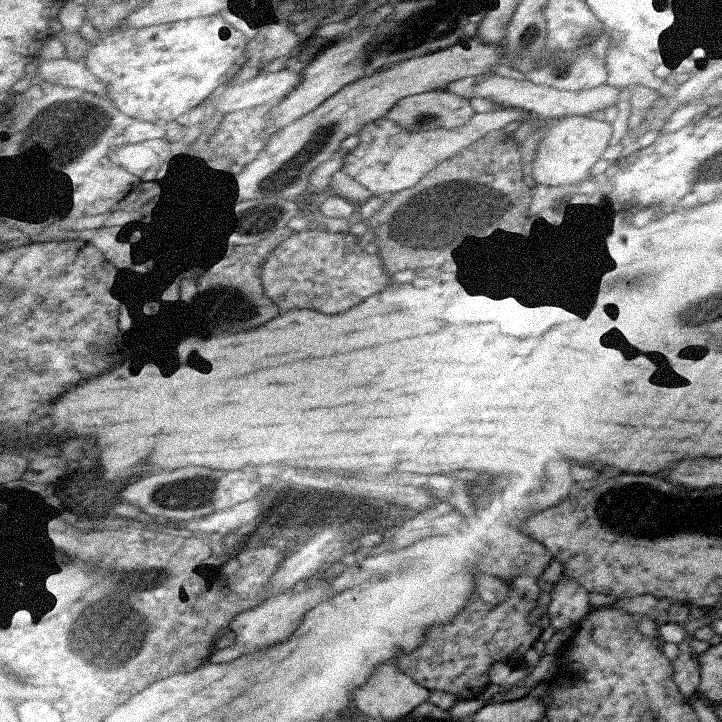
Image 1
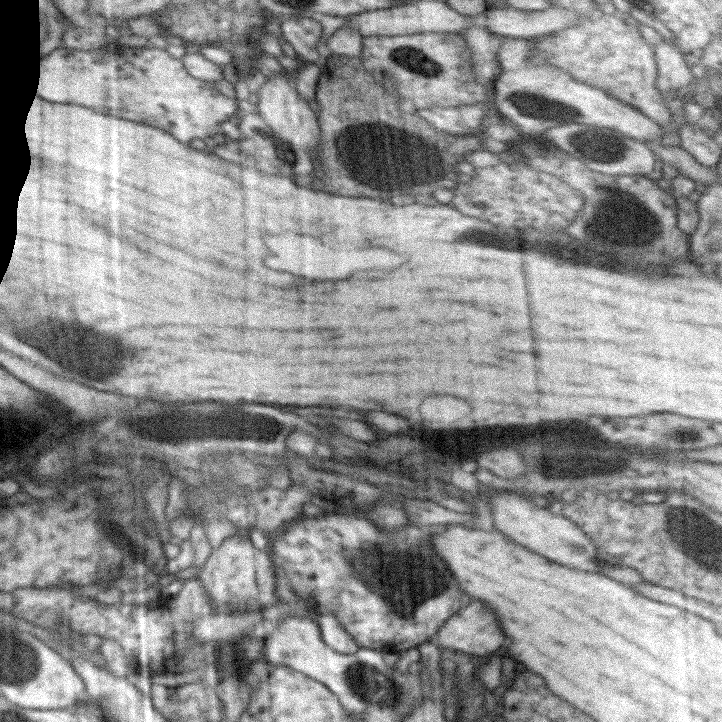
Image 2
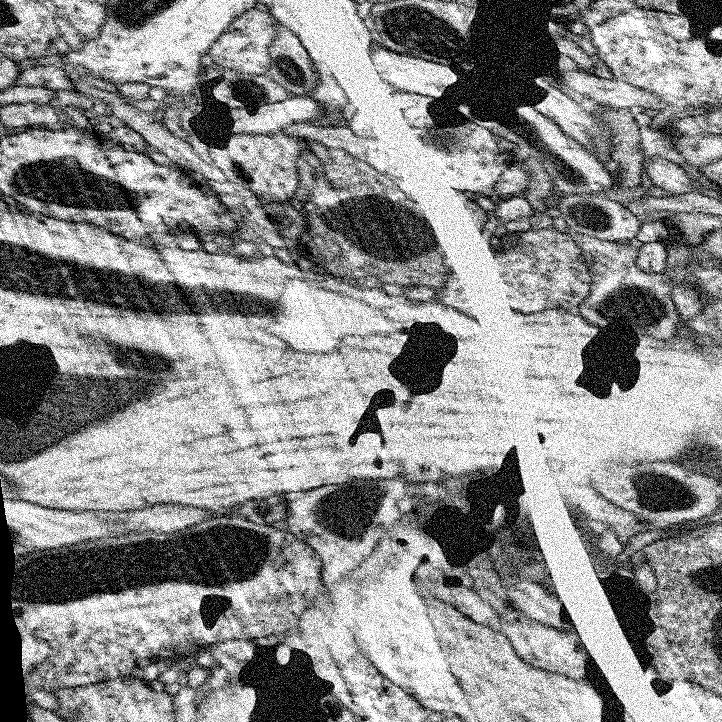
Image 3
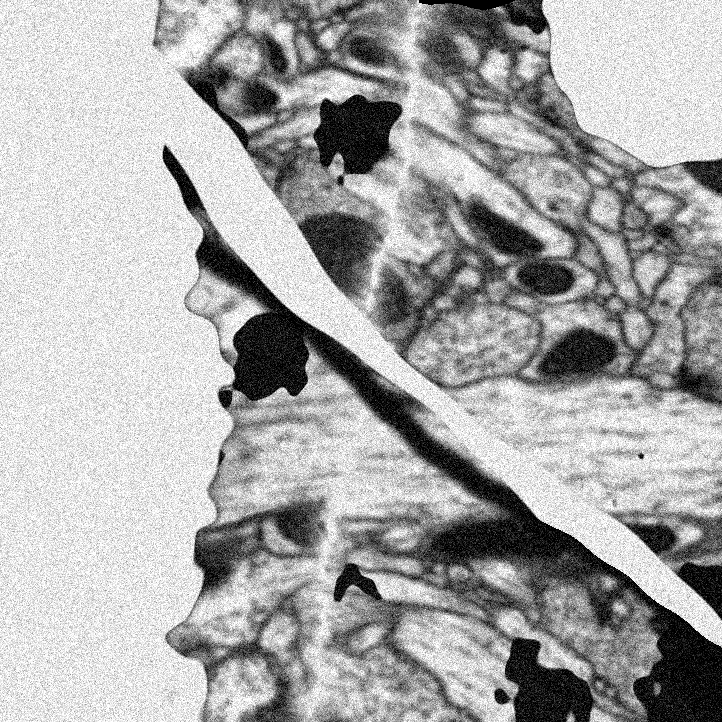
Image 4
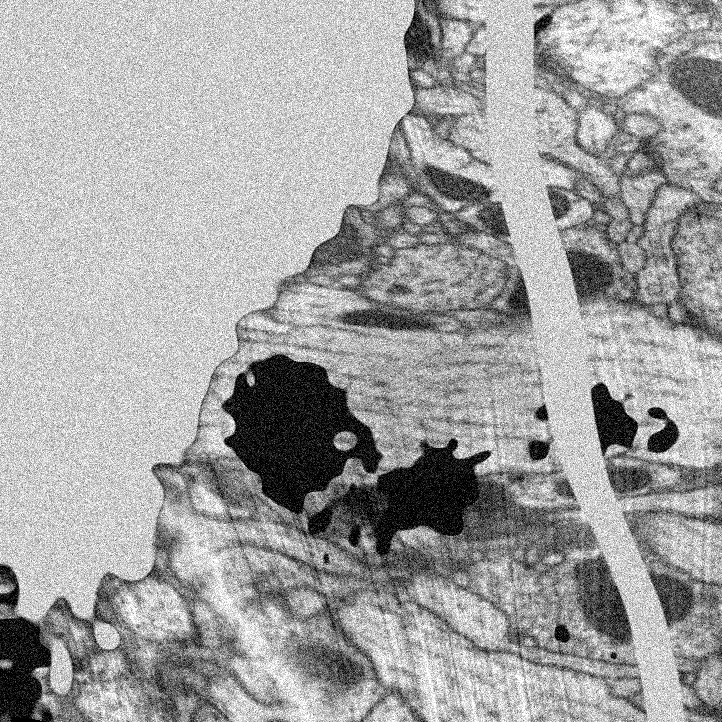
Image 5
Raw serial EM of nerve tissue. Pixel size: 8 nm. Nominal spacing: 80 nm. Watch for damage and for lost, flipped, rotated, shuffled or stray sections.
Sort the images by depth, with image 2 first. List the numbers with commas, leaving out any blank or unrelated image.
2, 5, 4, 1, 3

